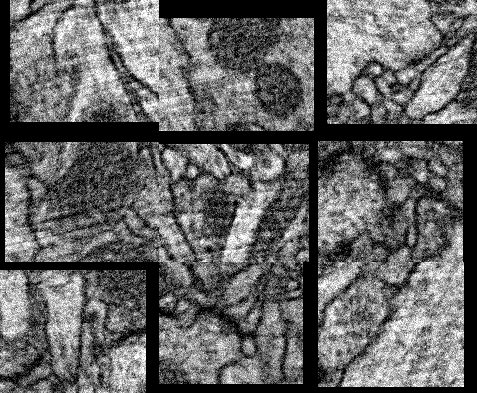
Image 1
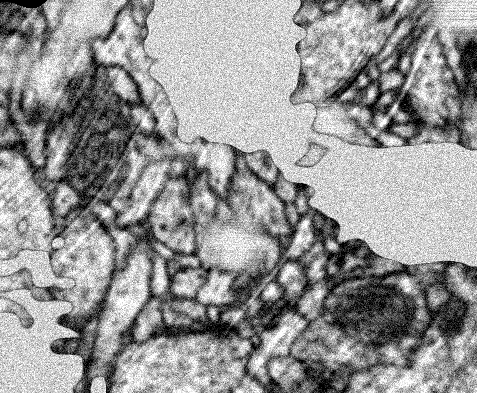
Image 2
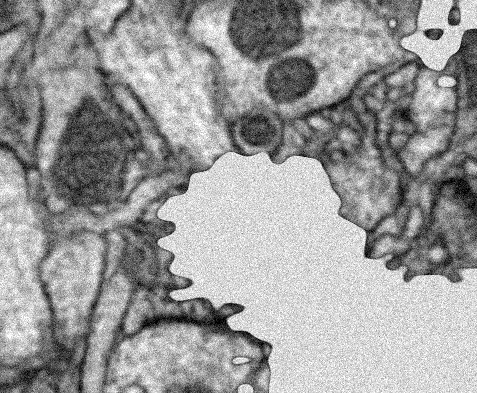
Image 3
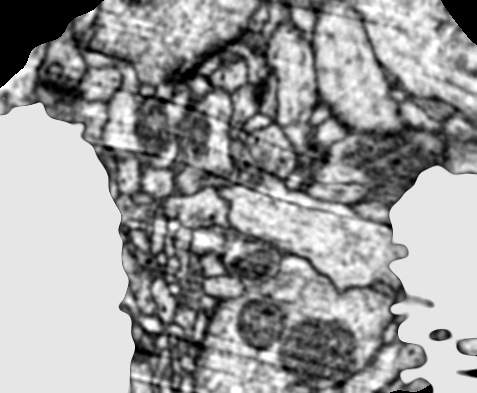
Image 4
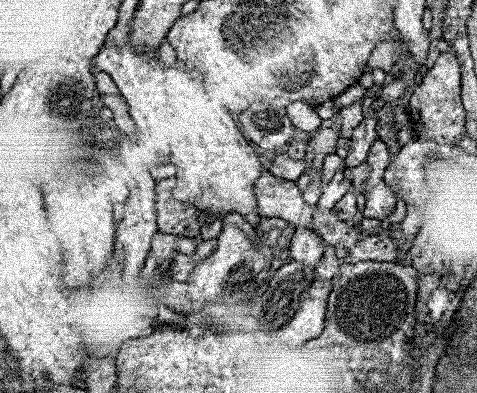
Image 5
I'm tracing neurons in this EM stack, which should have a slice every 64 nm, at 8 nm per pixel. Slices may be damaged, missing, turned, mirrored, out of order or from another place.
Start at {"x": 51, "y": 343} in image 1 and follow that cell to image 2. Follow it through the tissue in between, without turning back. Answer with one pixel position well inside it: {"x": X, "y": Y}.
{"x": 77, "y": 273}

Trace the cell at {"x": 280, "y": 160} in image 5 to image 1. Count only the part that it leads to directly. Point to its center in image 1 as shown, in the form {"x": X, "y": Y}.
{"x": 270, "y": 168}

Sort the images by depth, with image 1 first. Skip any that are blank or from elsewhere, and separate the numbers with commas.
1, 3, 2, 4, 5

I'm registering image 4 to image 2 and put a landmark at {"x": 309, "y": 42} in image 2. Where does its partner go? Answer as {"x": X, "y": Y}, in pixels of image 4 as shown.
{"x": 274, "y": 378}

